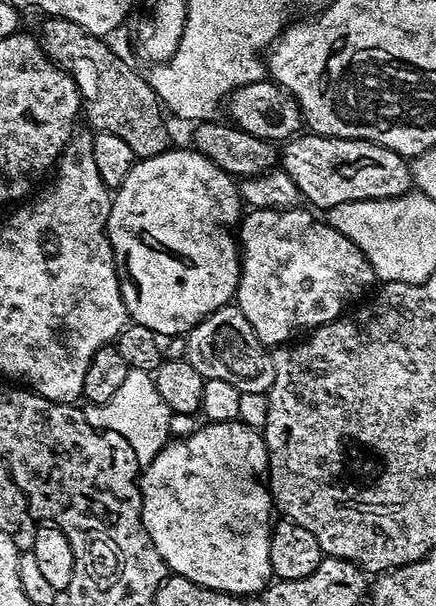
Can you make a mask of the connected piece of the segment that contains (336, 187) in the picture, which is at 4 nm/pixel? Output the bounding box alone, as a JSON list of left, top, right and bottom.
[281,133,412,209]

